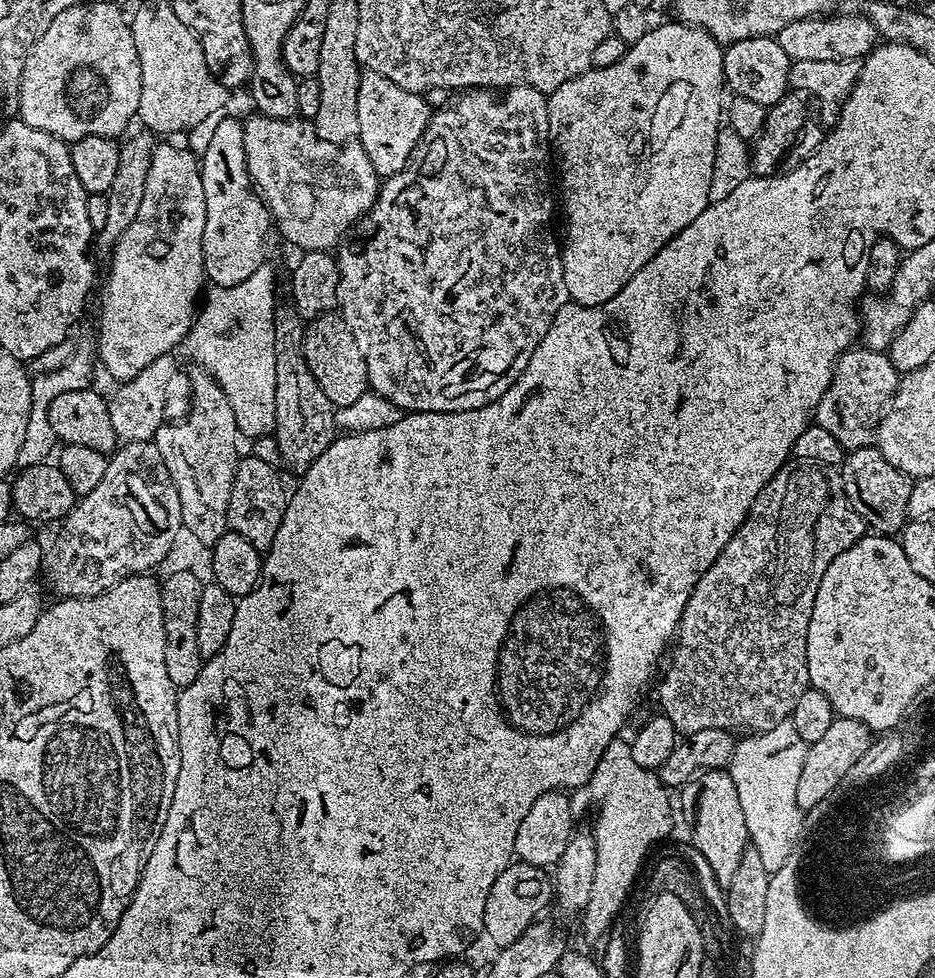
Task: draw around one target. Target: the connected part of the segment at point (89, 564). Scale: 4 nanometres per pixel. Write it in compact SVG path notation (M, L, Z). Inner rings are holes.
M152 440L121 443L111 453L106 474L102 474L102 482L98 482L90 494L79 497L63 521L64 529L61 530L60 537L53 542L52 549L47 549L42 561L43 579L48 579L49 586L60 598L102 594L107 588L122 582L125 576L151 573L166 558L182 522L178 490L163 464L158 446Z

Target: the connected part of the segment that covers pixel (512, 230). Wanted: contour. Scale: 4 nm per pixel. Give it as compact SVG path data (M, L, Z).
M528 84L515 85L507 90L501 91L499 95L492 90L468 90L461 96L464 97L462 97L457 104L450 105L451 103L449 103L447 106L441 107L439 110L431 113L428 128L424 131L420 143L417 144L416 149L412 152L412 157L408 160L407 166L398 174L387 177L387 179L381 183L380 193L377 194L376 201L372 203L372 209L364 213L364 215L348 229L347 236L340 241L338 251L334 256L339 272L339 280L334 293L335 299L338 301L338 312L339 315L343 316L346 326L350 326L354 338L360 341L360 349L362 350L364 361L366 362L368 383L371 391L378 393L382 398L386 398L390 402L394 402L394 406L398 406L405 413L461 412L462 410L474 410L478 406L486 406L492 400L497 400L497 398L520 377L522 370L526 370L526 366L530 362L530 354L534 354L534 350L538 350L538 342L542 342L542 338L546 338L546 330L550 330L550 322L554 322L554 314L558 314L558 310L562 310L562 306L569 303L568 291L566 290L566 278L564 277L562 244L558 239L558 236L556 240L556 232L552 229L552 215L554 215L555 212L557 215L558 200L557 197L556 200L552 197L554 172L553 169L552 172L548 169L548 160L550 164L550 137L548 134L550 118L548 117L548 96L545 95L545 93L538 91L538 89L530 87Z

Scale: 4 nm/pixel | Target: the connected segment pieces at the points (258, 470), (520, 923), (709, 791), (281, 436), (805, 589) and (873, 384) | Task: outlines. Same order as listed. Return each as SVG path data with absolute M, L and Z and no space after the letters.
M245 455L237 462L230 489L227 527L242 534L242 538L246 538L250 546L261 550L267 550L274 542L274 534L278 534L278 526L282 526L282 514L286 514L290 495L289 489L284 489L276 470L273 465L262 462L262 458Z
M513 862L490 886L490 898L486 898L483 935L496 943L497 949L505 948L510 942L522 938L526 929L537 923L540 911L554 900L554 880L545 869L529 864Z
M709 770L699 777L700 793L696 796L696 825L692 828L692 840L700 851L700 856L708 867L711 879L727 890L738 864L742 862L744 851L750 846L746 814L738 802L738 790L731 775L724 770Z
M281 311L275 318L274 324L274 364L275 364L275 430L273 437L279 448L281 463L287 466L295 475L303 473L330 447L338 435L336 427L335 408L318 386L316 379L306 364L305 355L302 354L305 323L295 311Z
M798 459L782 465L778 474L766 482L766 486L754 498L754 506L746 514L742 526L726 542L722 554L702 574L702 578L694 586L690 598L684 607L684 613L680 619L678 635L674 640L674 647L671 649L672 661L668 664L668 669L664 672L664 681L660 684L660 708L659 711L676 728L677 733L687 734L698 730L710 730L711 728L748 728L749 733L759 734L778 726L783 720L789 719L798 706L798 698L810 685L808 683L808 667L806 666L806 634L810 626L810 614L814 610L814 598L818 598L818 586L822 586L822 574L826 574L826 566L842 554L842 550L850 550L854 542L858 542L866 534L864 520L856 511L854 506L850 506L850 498L846 498L844 483L836 468L827 468L825 464L807 464Z
M853 346L840 355L832 370L832 381L816 407L815 423L838 438L846 449L869 447L877 439L881 419L896 394L898 373L891 360L882 352Z

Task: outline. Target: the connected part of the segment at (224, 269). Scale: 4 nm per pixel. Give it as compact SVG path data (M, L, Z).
M221 115L212 125L204 156L199 157L202 190L206 198L206 230L202 234L204 275L209 285L218 288L238 286L260 268L264 235L270 228L268 205L258 195L248 174L244 157L244 128L241 121Z

